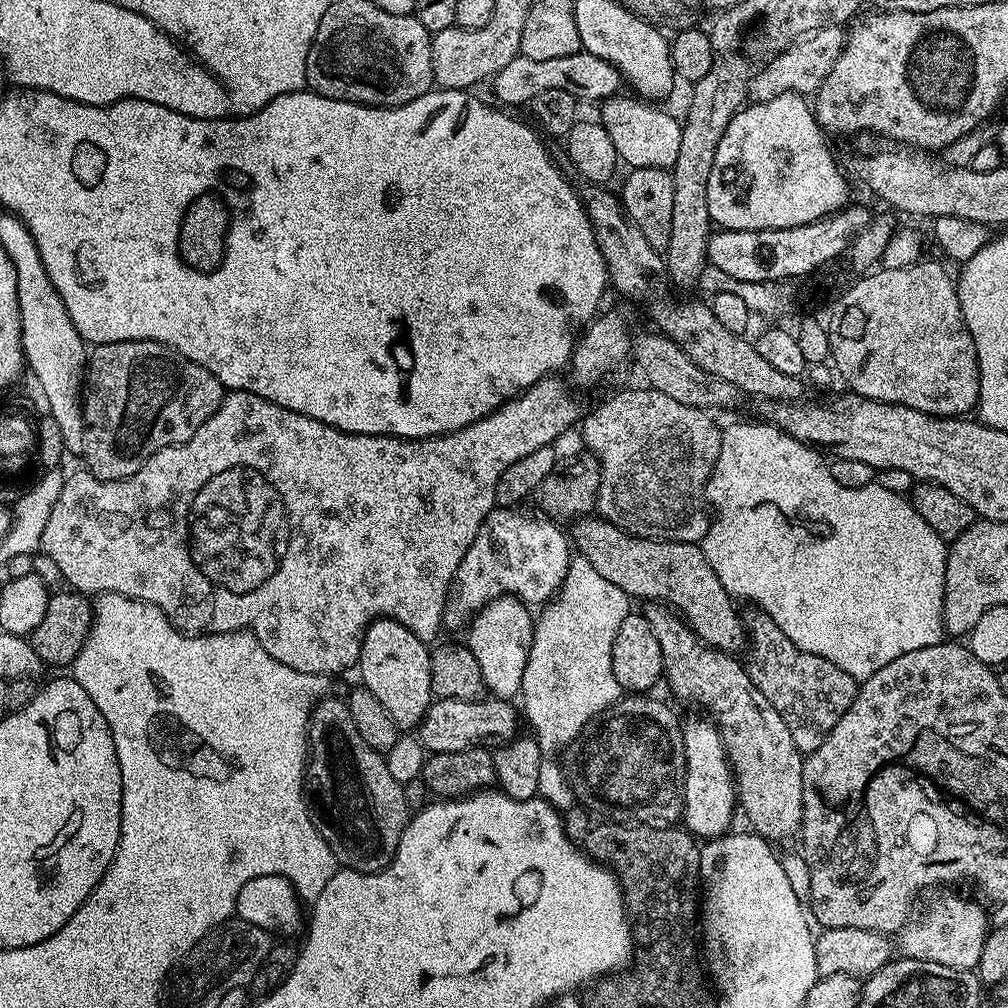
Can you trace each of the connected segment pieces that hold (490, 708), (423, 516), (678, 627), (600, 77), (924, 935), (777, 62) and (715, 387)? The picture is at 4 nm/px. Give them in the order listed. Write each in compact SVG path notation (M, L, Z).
M481 698L479 700L441 700L433 699L432 704L426 710L423 720L418 725L418 739L429 753L453 752L454 750L466 750L467 748L479 748L481 746L499 746L509 744L518 735L516 729L516 716L518 720L518 708L515 703L495 698Z
M560 378L540 380L513 400L507 400L486 418L462 430L448 432L445 436L427 436L425 440L343 432L314 418L306 418L306 414L298 414L266 398L258 398L258 394L229 391L218 410L214 410L214 414L210 414L198 430L194 430L194 438L185 444L158 450L133 476L124 480L100 480L87 470L74 473L61 486L56 501L48 508L46 530L42 530L40 547L43 555L48 555L53 566L64 575L68 583L65 585L69 589L85 594L113 592L129 596L131 600L153 604L162 609L168 621L185 634L247 630L258 638L272 658L282 662L282 666L332 678L335 672L357 667L364 635L373 620L397 620L425 642L432 642L442 632L444 609L450 599L456 571L466 550L470 550L482 522L497 507L496 487L498 478L502 478L502 470L506 470L506 466L514 466L518 458L534 454L534 450L555 445L555 440L576 419L576 423L581 419L582 411L576 405L575 398L568 393L569 385L556 379Z
M652 602L647 605L648 609L643 609L642 615L650 622L650 626L654 630L654 634L658 638L658 646L662 646L664 651L664 675L663 679L668 680L668 688L680 700L685 700L688 704L697 704L714 721L720 730L720 736L724 740L724 748L728 752L728 763L732 766L732 774L736 781L736 790L738 793L738 804L742 809L742 816L749 820L751 831L757 836L771 842L773 845L780 846L783 840L799 837L800 827L802 826L802 770L804 769L804 756L798 750L798 746L794 746L794 738L790 738L790 730L786 726L786 722L782 722L782 714L778 714L778 710L774 710L774 706L770 706L770 702L766 702L766 694L762 694L762 690L758 686L754 686L754 682L748 676L747 667L743 663L736 661L735 655L719 652L717 648L711 648L708 644L701 644L692 629L687 623L671 607L665 606L659 602Z
M581 50L574 54L566 54L566 58L549 58L547 62L534 62L534 58L518 55L514 62L510 62L510 66L506 66L495 76L490 87L496 91L501 105L527 105L542 90L570 90L570 94L574 94L581 101L603 102L621 91L620 84L622 85L622 77L614 65Z
M960 896L938 897L920 917L917 915L900 929L899 951L901 948L904 951L901 953L909 960L938 962L938 966L950 966L960 972L975 969L978 958L982 958L982 946L990 931L989 913L984 913L985 905L980 904L963 900Z
M839 24L826 26L808 33L807 36L795 40L786 50L782 50L772 60L768 61L757 72L752 83L748 85L748 100L761 104L770 102L770 98L778 98L778 94L799 92L801 94L815 94L820 91L826 74L834 66L838 54L844 49L846 32Z
M659 330L652 332L635 333L632 341L631 359L636 360L640 372L645 376L647 387L658 390L670 396L676 402L683 405L703 408L705 410L717 410L716 408L728 408L740 398L737 389L720 378L714 378L708 372L701 370L699 366L683 351L672 339Z

